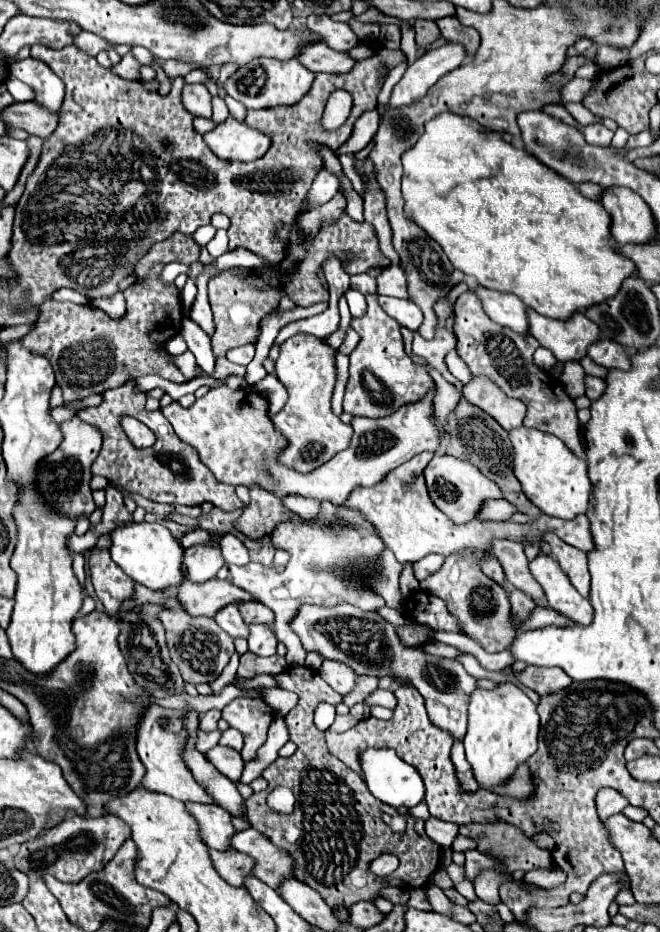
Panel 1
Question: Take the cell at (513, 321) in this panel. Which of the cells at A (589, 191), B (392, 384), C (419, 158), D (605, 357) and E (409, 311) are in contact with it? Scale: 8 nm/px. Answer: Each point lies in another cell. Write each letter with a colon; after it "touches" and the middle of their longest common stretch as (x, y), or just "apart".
A: apart
B: apart
C: touches (503, 292)
D: apart
E: apart

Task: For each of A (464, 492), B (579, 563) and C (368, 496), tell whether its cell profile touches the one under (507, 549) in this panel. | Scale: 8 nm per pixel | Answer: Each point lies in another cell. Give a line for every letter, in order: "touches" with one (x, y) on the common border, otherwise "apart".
A: apart
B: apart
C: touches (503, 539)

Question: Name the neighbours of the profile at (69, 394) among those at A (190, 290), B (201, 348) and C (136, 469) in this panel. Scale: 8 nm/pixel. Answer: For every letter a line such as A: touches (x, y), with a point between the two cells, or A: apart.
A: touches (182, 304)
B: touches (181, 324)
C: touches (119, 385)

